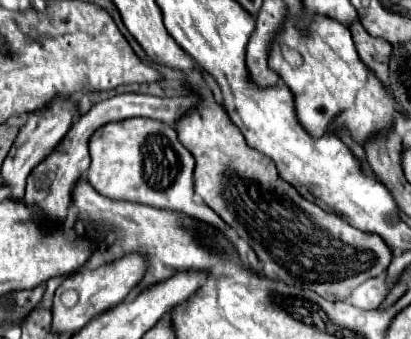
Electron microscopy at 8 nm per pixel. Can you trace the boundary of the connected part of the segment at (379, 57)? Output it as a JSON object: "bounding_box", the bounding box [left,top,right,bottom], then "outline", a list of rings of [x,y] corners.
{"bounding_box":[351,21,391,87],"outline":[[[359,21],[351,23],[351,33],[353,33],[353,41],[355,47],[359,51],[359,57],[363,59],[363,63],[373,69],[373,73],[389,87],[389,53],[391,53],[391,43],[381,39],[381,37],[373,37],[369,35],[363,25]]]}

